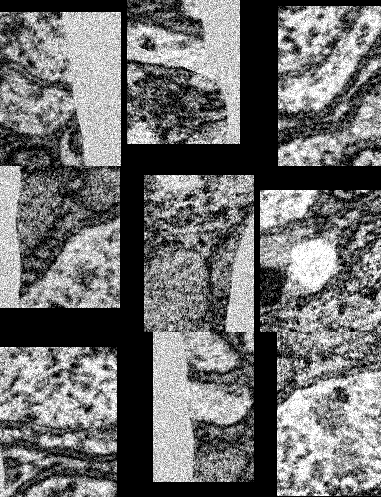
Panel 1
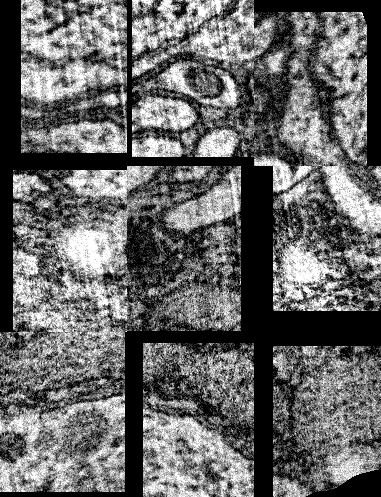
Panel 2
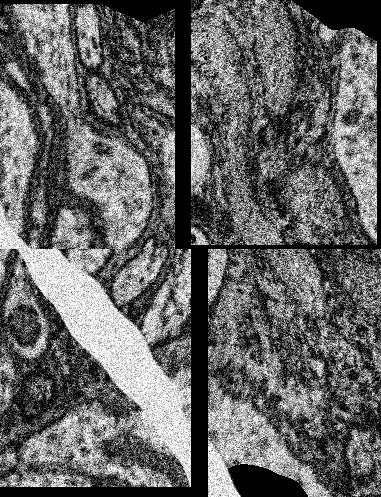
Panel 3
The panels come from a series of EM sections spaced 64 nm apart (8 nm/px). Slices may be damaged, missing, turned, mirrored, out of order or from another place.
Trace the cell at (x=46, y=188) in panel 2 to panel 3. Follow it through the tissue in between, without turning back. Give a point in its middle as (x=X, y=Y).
(x=100, y=93)

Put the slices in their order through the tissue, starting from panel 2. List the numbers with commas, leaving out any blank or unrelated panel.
2, 1, 3

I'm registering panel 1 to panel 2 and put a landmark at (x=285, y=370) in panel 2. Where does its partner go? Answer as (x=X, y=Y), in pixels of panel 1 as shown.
(x=211, y=237)

